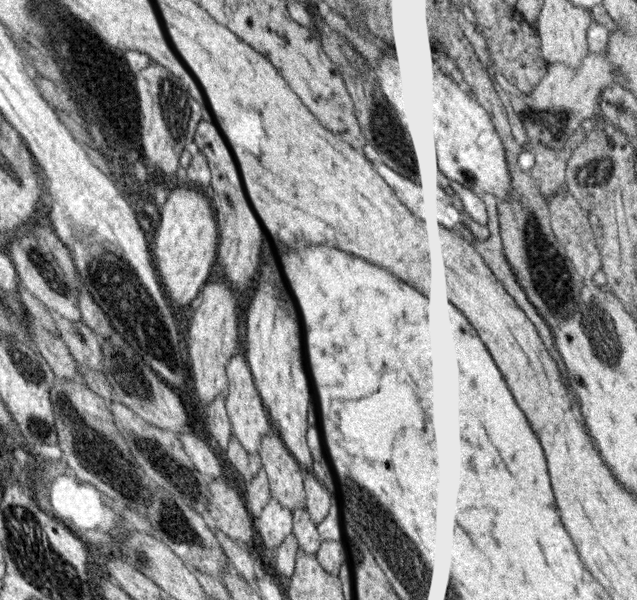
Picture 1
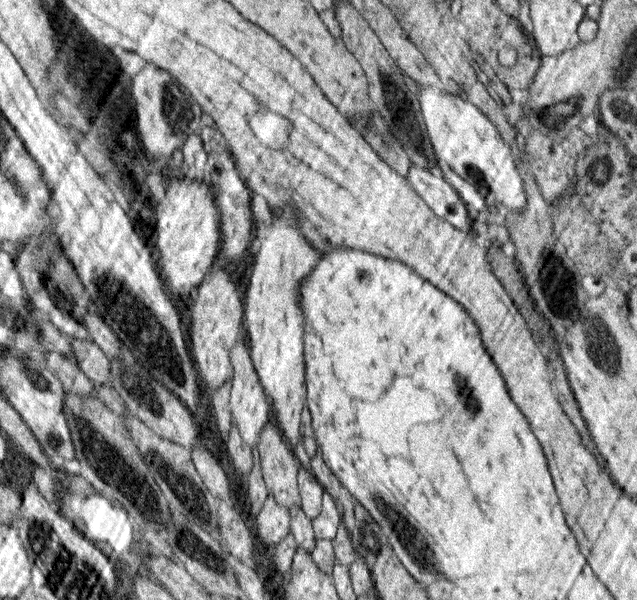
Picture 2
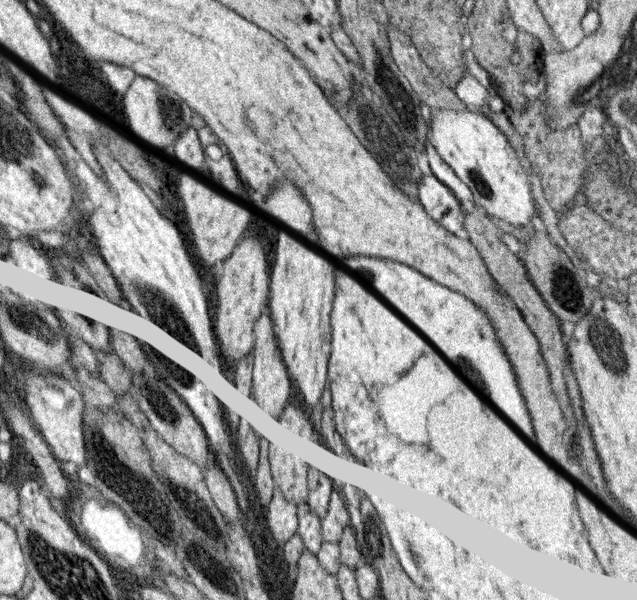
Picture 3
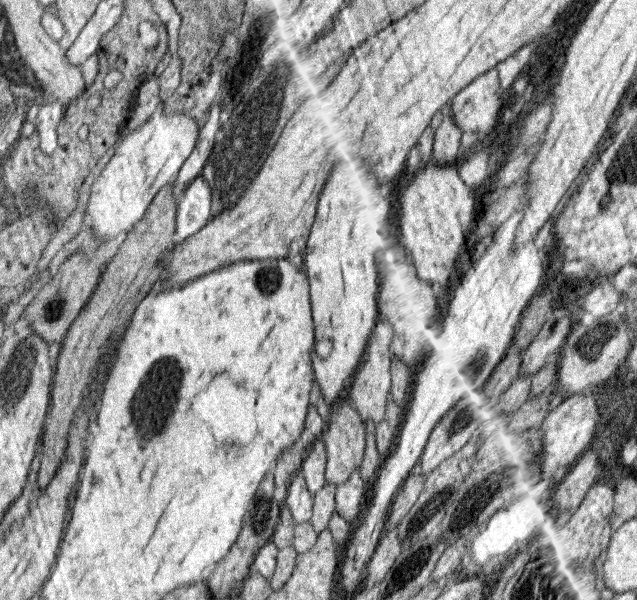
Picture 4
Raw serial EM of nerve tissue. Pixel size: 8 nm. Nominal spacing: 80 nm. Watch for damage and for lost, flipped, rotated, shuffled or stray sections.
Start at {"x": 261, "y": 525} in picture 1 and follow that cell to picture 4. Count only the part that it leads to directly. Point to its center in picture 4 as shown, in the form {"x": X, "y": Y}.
{"x": 349, "y": 501}

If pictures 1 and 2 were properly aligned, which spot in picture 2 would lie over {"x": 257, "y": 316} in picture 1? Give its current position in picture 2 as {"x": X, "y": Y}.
{"x": 254, "y": 314}

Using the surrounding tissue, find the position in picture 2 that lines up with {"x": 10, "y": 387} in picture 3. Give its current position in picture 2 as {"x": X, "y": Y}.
{"x": 4, "y": 387}

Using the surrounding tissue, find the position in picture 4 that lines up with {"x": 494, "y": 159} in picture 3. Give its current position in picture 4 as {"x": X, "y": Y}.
{"x": 141, "y": 154}

